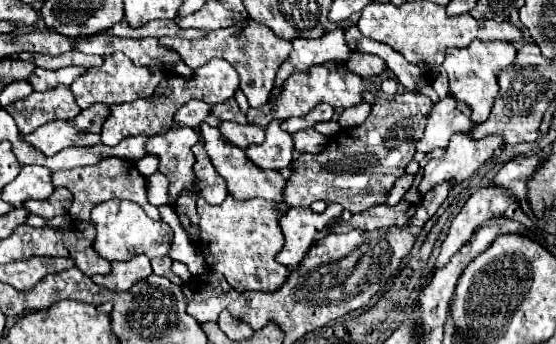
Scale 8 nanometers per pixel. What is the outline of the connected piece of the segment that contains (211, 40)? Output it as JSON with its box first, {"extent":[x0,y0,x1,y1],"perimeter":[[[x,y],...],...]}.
{"extent":[163,19,293,107],"perimeter":[[[245,19],[239,25],[233,27],[225,27],[225,29],[217,29],[217,31],[209,31],[199,39],[181,39],[181,37],[169,37],[163,39],[167,47],[175,49],[183,63],[189,65],[191,69],[197,69],[201,65],[205,65],[211,57],[221,57],[225,61],[229,61],[239,77],[241,77],[241,91],[245,93],[247,101],[251,107],[259,107],[267,103],[267,97],[271,95],[271,89],[275,85],[275,77],[279,67],[283,65],[283,61],[287,61],[293,45],[291,41],[283,41],[281,37],[275,37],[275,33],[271,33],[271,29],[267,29],[265,25],[259,25],[255,19]]]}

